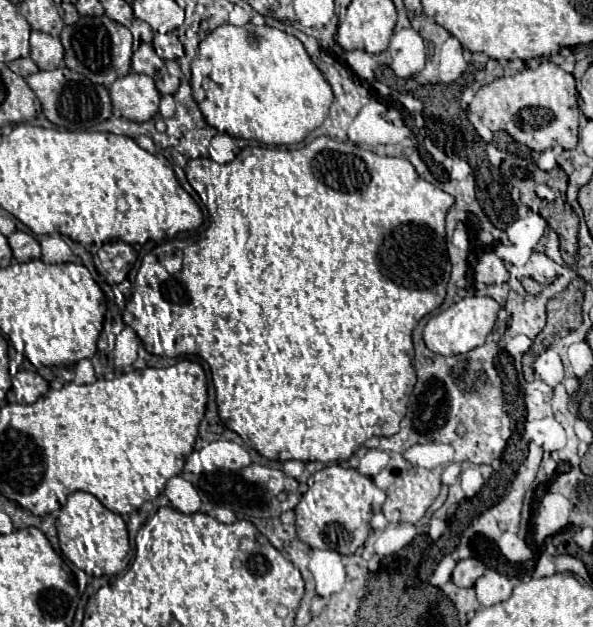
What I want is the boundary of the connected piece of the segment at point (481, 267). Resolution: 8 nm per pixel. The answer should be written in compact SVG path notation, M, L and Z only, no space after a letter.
M493 251L484 252L479 258L474 268L474 281L476 294L479 295L481 285L507 285L507 297L509 286L506 281L509 279L509 273L503 265L503 261L497 257Z

